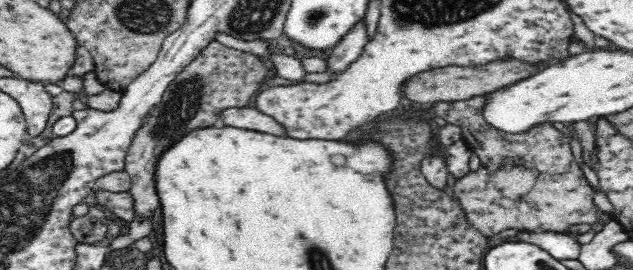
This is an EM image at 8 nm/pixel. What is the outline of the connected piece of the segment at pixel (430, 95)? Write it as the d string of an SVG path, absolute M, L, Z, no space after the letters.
M503 60L503 62L491 62L487 66L477 66L477 68L463 68L463 66L447 66L447 68L437 68L429 70L423 74L415 74L415 78L409 78L403 86L403 96L411 102L419 102L423 106L431 106L437 102L461 102L461 100L471 100L477 96L485 96L497 90L503 90L515 82L521 82L541 70L545 70L545 64L531 66L529 62L521 60Z

